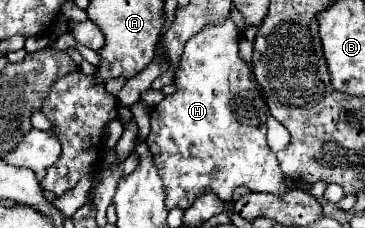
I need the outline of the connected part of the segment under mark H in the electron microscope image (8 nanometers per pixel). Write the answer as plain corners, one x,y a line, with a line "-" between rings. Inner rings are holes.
230,18
224,22
212,22
200,34
190,38
186,42
180,66
176,68
176,92
152,108
152,130
146,138
146,144
162,178
168,210
174,206
186,210
198,196
206,192
212,192
222,202
230,202
238,188
248,188
250,192
270,192
276,196
292,190
284,180
276,154
266,142
266,100
250,74
250,64
238,56
238,40
240,28

